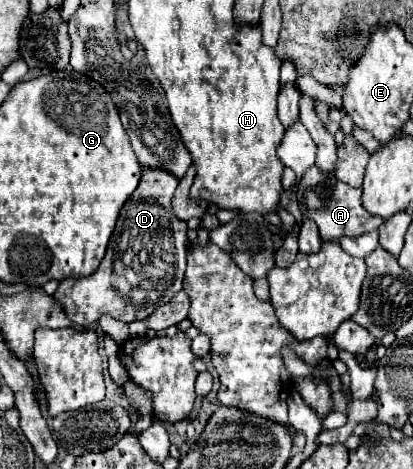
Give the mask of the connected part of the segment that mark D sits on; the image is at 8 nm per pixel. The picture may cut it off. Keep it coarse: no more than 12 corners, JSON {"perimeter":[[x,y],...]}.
{"perimeter":[[142,170],[108,252],[56,300],[74,324],[140,320],[182,290],[178,178]]}

